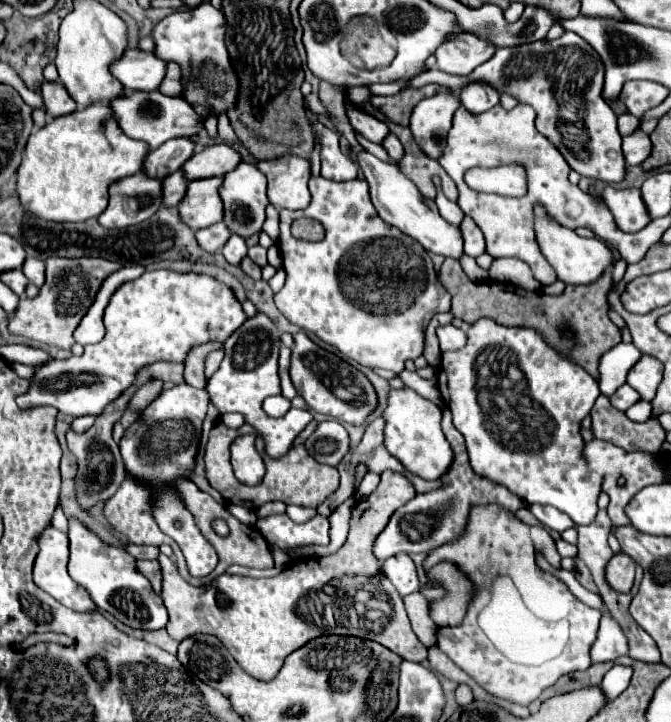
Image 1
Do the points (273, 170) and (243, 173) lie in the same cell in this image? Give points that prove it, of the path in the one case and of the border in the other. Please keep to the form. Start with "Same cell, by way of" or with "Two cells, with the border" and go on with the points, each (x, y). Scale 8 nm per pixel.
Two cells, with the border (256, 165), (257, 169), (259, 169), (259, 171), (261, 171), (261, 173), (265, 175), (266, 180), (268, 181), (266, 194), (270, 204)

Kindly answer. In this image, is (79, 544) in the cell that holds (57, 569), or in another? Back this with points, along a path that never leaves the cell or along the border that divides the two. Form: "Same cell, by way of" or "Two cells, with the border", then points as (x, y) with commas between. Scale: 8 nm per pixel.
Two cells, with the border (68, 533), (70, 549), (68, 558), (69, 575), (79, 587), (86, 591), (86, 594), (89, 594), (96, 608)

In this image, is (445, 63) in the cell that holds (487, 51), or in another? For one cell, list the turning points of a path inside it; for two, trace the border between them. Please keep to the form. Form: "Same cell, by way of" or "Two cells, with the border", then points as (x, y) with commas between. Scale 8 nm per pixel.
Same cell, by way of (462, 61)

